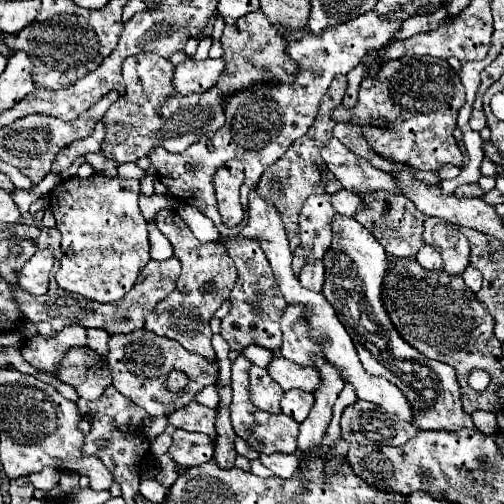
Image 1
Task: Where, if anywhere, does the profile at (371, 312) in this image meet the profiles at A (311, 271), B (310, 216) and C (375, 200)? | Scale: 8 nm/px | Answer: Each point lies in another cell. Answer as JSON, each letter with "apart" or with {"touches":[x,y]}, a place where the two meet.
{"A":{"touches":[324,274]},"B":{"touches":[330,237]},"C":{"touches":[370,234]}}

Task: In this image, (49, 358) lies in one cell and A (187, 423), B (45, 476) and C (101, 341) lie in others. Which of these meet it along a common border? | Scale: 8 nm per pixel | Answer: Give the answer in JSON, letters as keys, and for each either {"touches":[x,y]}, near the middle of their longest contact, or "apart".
{"A":"apart","B":"apart","C":{"touches":[85,338]}}

